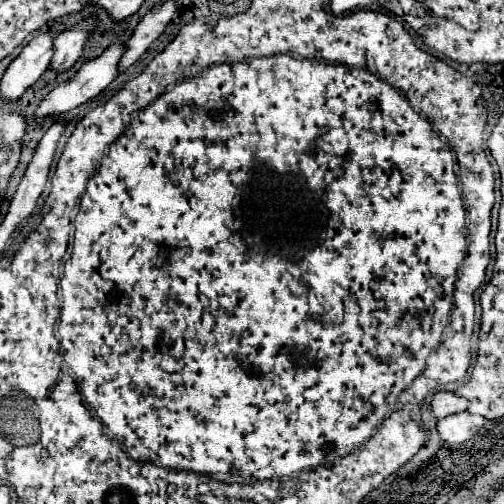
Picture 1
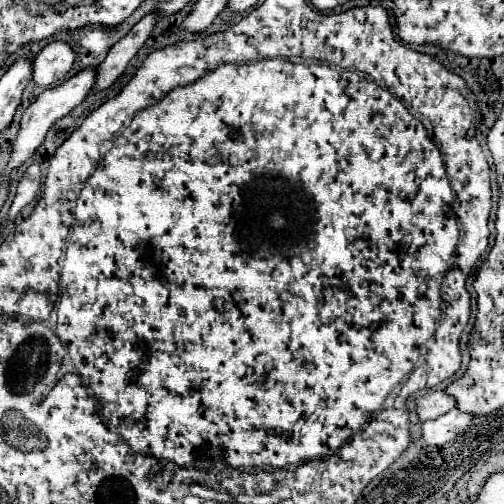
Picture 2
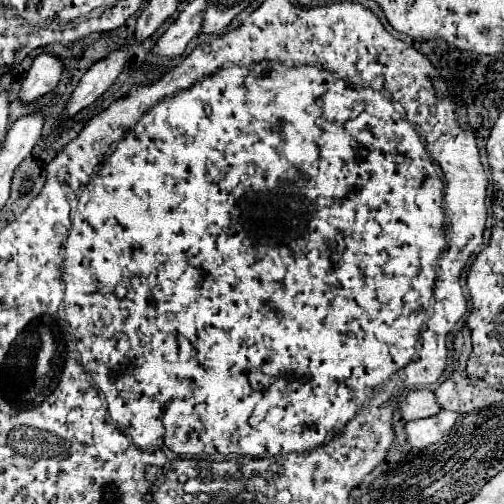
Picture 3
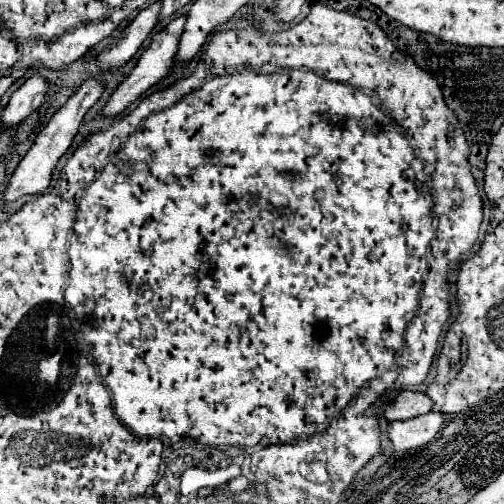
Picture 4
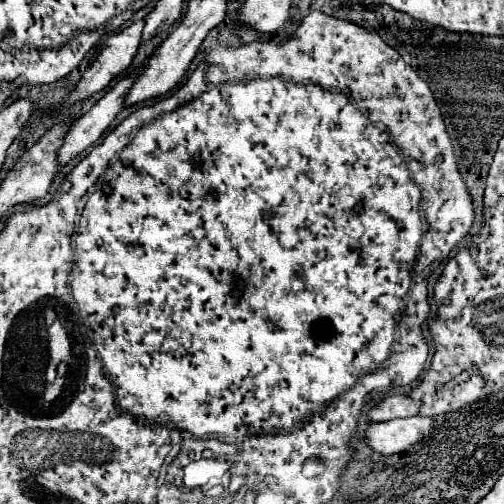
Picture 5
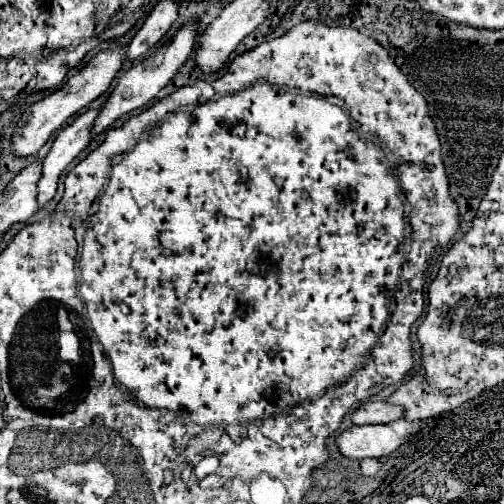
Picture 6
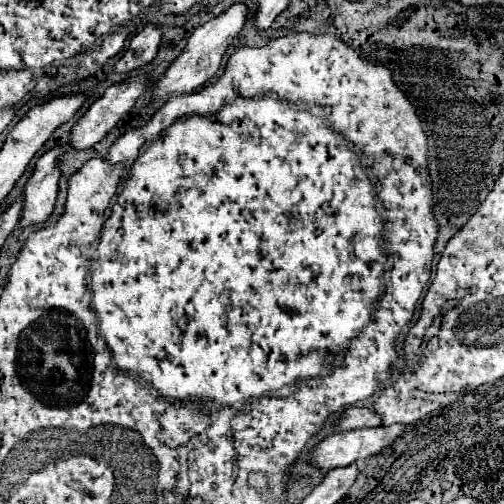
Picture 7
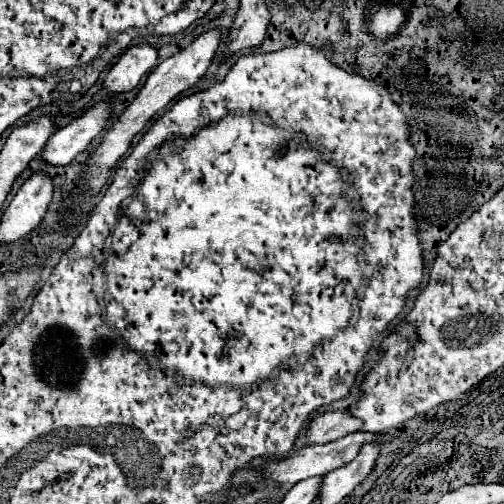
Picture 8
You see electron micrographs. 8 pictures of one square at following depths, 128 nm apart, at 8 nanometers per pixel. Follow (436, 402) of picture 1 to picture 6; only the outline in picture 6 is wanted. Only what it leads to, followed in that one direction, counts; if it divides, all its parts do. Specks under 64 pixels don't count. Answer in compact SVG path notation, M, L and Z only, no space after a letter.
M386 400L366 402L352 414L354 424L388 424L398 418L404 418L404 408L388 404Z

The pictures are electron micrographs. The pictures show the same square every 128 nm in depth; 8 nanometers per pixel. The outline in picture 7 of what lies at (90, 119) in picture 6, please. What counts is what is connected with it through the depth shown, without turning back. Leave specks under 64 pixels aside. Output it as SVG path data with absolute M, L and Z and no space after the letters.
M66 144L54 146L48 152L44 152L36 162L34 174L30 176L24 188L24 212L20 226L40 224L52 214L60 180L58 156L64 154L66 148L68 148Z

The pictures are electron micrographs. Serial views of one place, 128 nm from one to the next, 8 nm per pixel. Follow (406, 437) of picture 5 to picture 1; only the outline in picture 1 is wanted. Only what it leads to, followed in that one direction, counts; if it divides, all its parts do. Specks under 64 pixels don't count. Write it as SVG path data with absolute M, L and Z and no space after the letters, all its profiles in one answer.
M458 412L438 420L438 432L442 440L450 444L462 444L474 438L476 432L484 426L484 422L486 420L482 416L474 416L470 412Z

